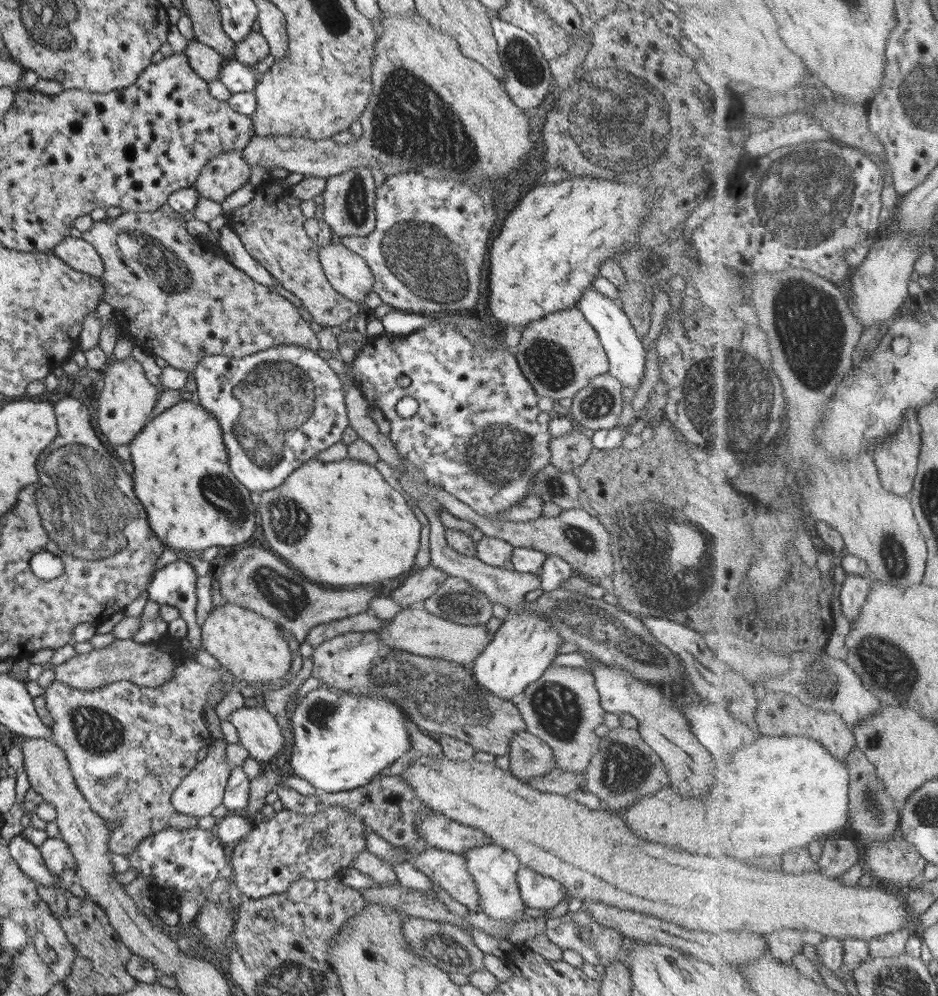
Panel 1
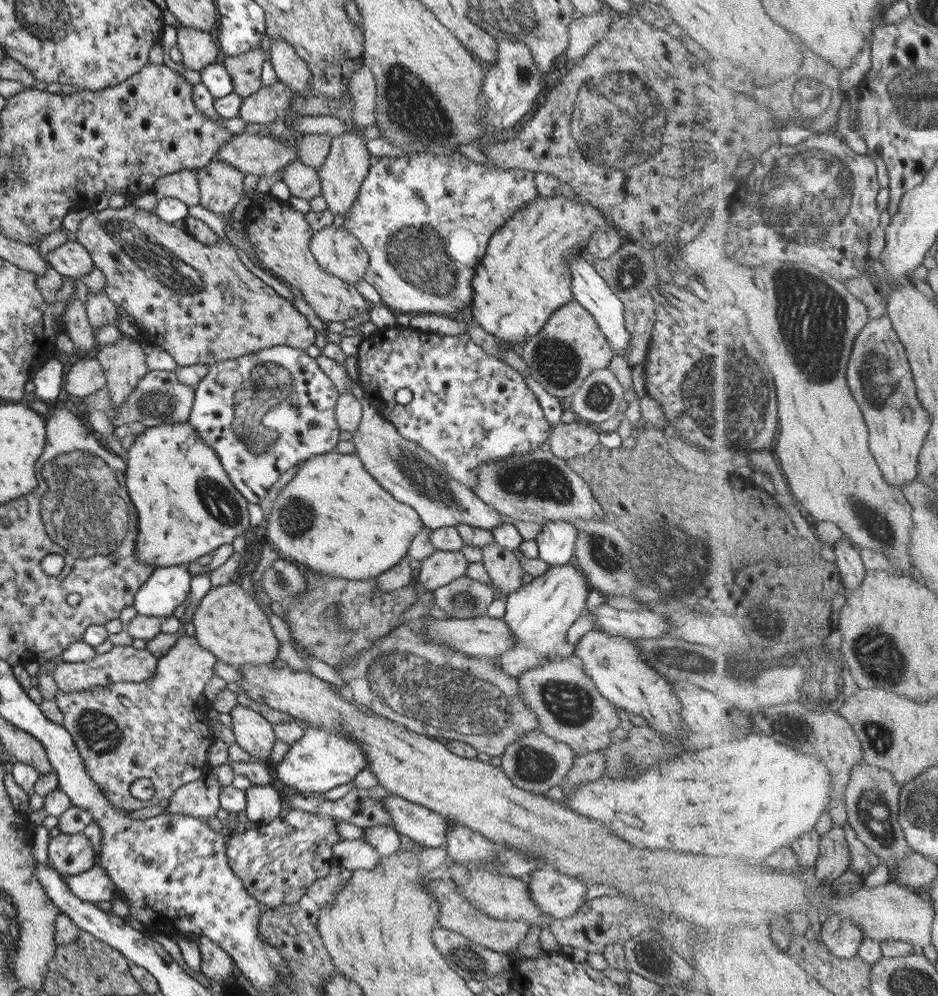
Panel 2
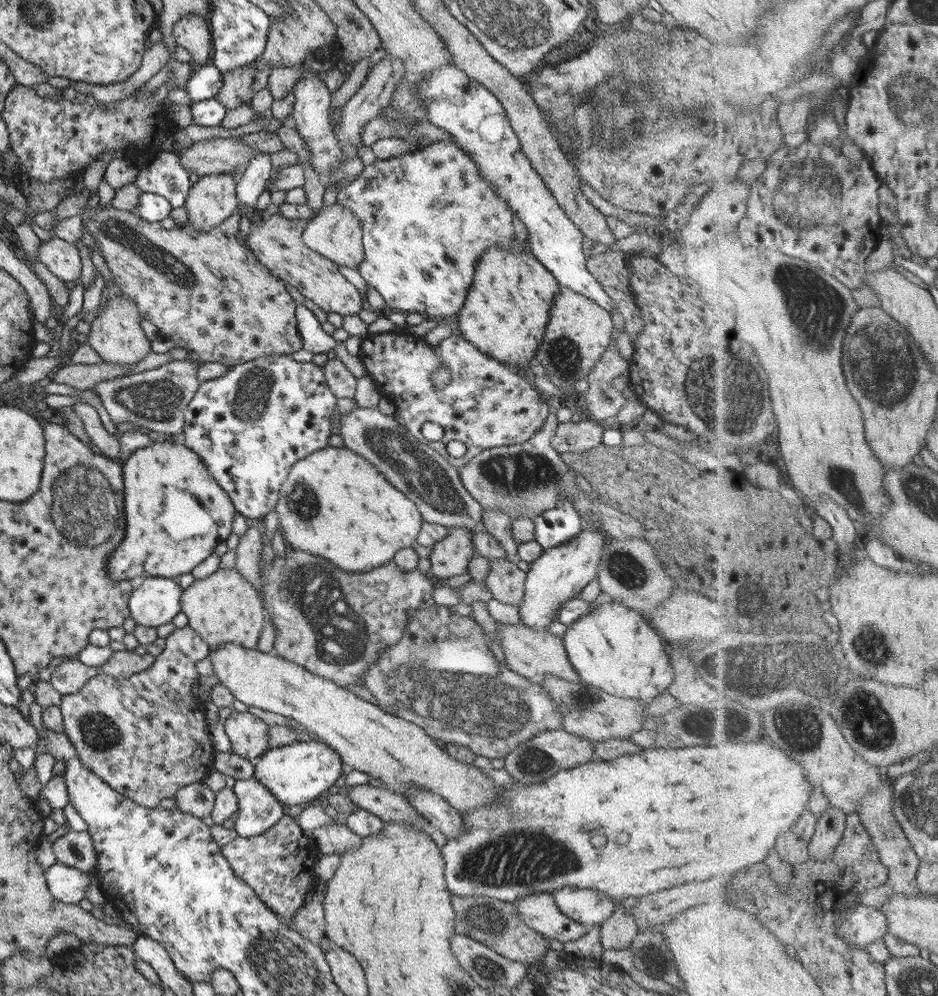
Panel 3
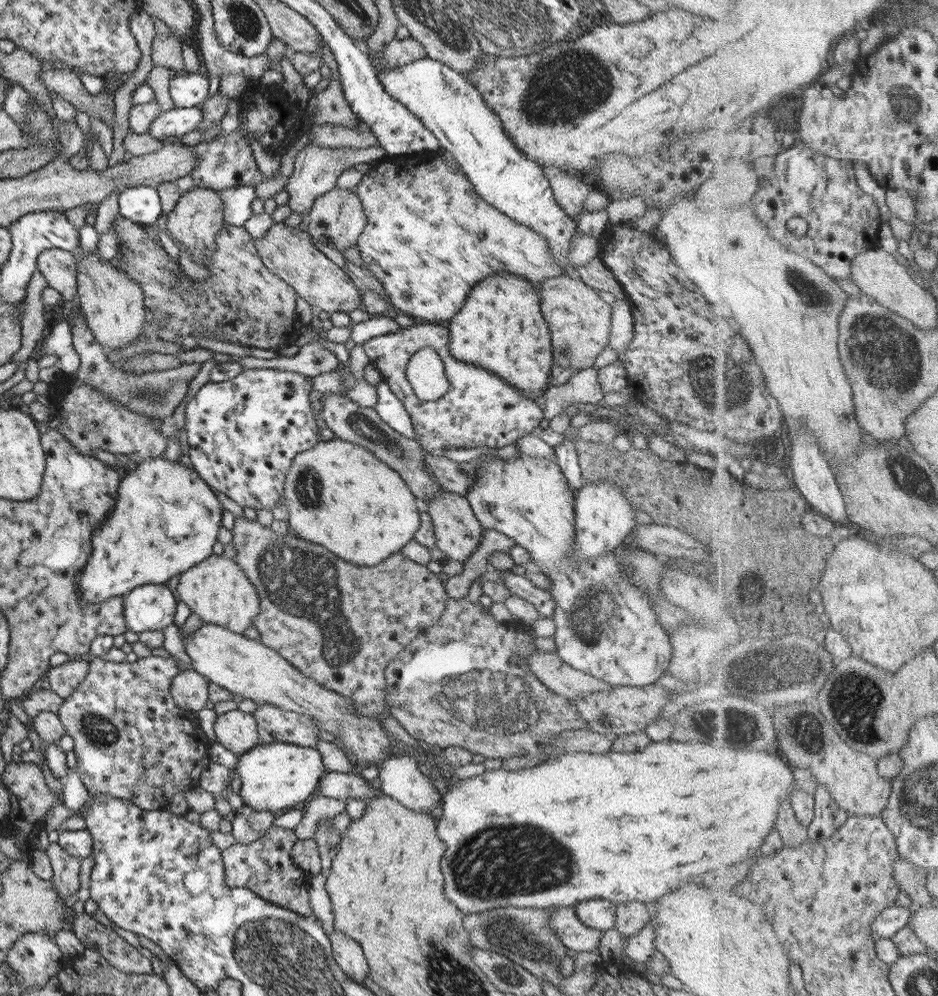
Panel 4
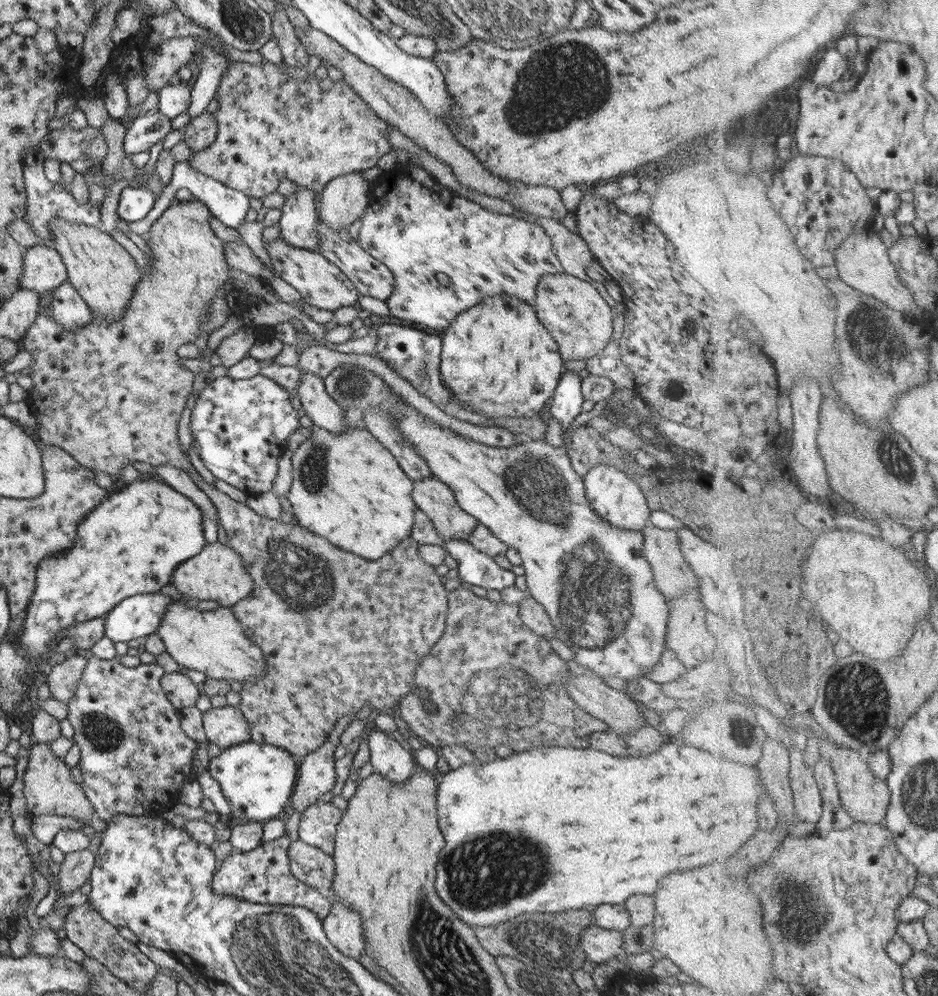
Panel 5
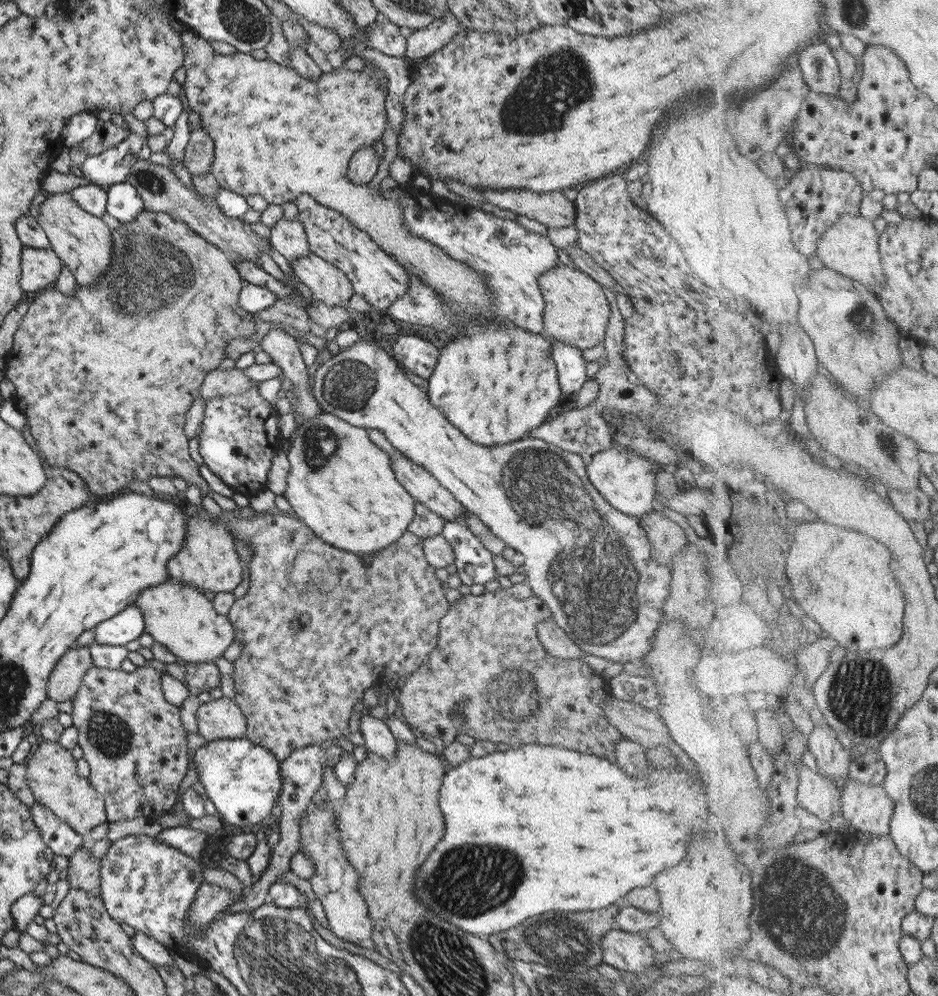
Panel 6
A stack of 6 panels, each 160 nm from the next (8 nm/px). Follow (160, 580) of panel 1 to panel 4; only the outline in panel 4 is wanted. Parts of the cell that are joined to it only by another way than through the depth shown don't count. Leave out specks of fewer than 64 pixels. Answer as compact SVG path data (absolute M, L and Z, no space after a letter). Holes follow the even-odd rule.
M145 584L122 595L122 605L126 630L139 634L169 626L173 620L176 602L171 591L164 585Z

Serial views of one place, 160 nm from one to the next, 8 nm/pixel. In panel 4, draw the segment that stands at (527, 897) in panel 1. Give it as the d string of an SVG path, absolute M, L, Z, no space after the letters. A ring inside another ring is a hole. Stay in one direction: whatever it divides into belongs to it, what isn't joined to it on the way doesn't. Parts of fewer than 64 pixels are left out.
M589 899L575 904L576 918L583 926L596 929L597 931L606 931L613 928L613 922L616 913L616 904L609 900Z

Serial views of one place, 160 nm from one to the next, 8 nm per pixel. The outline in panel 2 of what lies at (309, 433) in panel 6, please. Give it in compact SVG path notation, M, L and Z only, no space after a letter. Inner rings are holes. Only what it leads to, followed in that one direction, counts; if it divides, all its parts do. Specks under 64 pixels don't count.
M330 451L305 460L273 500L269 517L265 518L268 544L292 562L305 564L306 568L345 580L371 580L389 570L407 554L411 539L423 527L415 510L391 498L379 484L365 472L361 461L354 454Z

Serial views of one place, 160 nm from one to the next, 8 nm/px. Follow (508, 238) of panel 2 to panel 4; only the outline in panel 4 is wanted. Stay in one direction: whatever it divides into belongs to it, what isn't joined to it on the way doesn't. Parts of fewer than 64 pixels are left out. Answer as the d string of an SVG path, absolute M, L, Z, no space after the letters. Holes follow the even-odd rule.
M492 274L471 288L463 306L449 319L448 351L459 362L474 364L489 372L494 372L500 380L516 388L525 398L535 400L544 396L550 385L547 377L553 366L550 334L540 313L538 286L530 284L514 274Z

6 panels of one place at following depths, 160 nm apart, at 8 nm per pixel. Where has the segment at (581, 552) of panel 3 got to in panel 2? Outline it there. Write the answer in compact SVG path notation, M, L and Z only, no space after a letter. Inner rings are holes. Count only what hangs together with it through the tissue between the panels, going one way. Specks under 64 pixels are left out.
M569 560L565 564L548 567L529 584L511 593L506 598L502 619L512 632L514 648L493 657L494 667L517 678L524 670L533 669L545 660L573 654L574 647L565 641L565 631L580 616L589 591L583 573Z

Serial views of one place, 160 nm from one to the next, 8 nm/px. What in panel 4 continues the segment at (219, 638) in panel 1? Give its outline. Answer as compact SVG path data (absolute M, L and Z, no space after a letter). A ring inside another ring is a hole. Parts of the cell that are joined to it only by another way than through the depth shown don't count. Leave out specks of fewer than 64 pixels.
M211 554L181 572L177 582L175 590L179 602L186 604L190 612L196 614L203 623L223 625L223 628L239 634L251 626L252 618L257 614L259 601L256 590L233 558Z

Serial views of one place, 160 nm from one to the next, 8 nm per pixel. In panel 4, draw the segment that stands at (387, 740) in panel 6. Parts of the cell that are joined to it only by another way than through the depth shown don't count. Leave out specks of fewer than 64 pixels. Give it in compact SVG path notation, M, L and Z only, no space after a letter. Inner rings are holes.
M389 755L378 766L380 792L403 806L430 813L439 802L442 788L432 782L418 768L411 755Z

